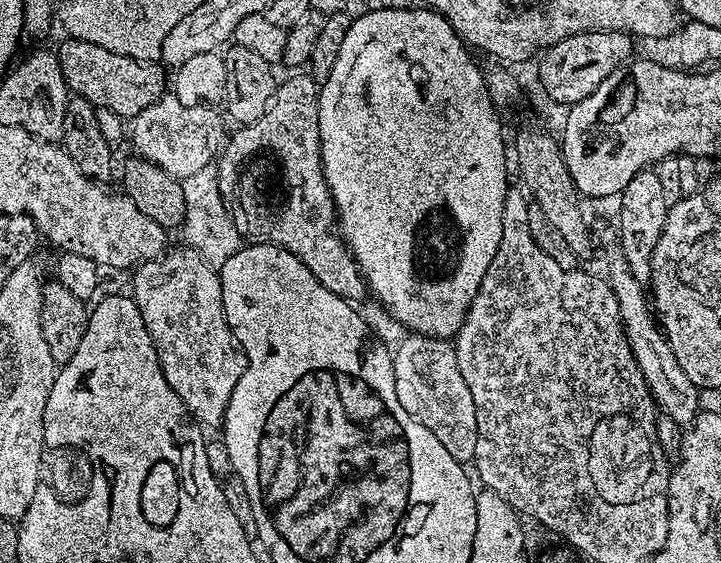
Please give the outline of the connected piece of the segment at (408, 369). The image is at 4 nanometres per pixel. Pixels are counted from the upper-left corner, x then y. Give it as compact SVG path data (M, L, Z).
M408 334L405 337L405 340L392 352L394 390L398 394L398 402L402 402L402 410L406 410L406 414L422 422L422 426L426 426L426 430L430 430L430 434L434 434L434 438L442 442L442 446L455 460L471 461L474 446L478 446L478 418L470 386L466 386L466 378L462 378L462 370L458 370L455 347L448 340L439 340L436 336Z

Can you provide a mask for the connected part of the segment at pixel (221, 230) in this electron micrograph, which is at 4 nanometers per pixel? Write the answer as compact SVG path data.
M208 165L194 174L181 179L186 214L182 225L183 240L193 251L212 268L219 269L226 259L233 257L243 247L244 238L233 222L231 209L221 194L220 180L217 178L217 167Z

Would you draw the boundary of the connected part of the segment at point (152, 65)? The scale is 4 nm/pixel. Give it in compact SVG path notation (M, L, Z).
M71 38L65 41L65 44L58 48L58 55L69 93L86 98L86 102L90 102L95 108L114 110L114 114L133 118L165 95L165 69L159 63L126 58L122 54L105 50L102 46L94 46L94 42Z

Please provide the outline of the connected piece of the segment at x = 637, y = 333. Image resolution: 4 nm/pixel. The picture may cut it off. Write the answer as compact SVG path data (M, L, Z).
M612 242L608 248L606 279L610 290L614 290L614 298L618 298L618 310L624 322L624 333L630 342L630 350L646 378L657 407L681 426L692 424L702 411L701 389L697 388L694 382L690 382L690 377L683 372L682 366L678 366L678 358L674 358L670 342L664 336L663 327L650 307L649 293L645 285L640 284L631 274L629 263L616 242Z

